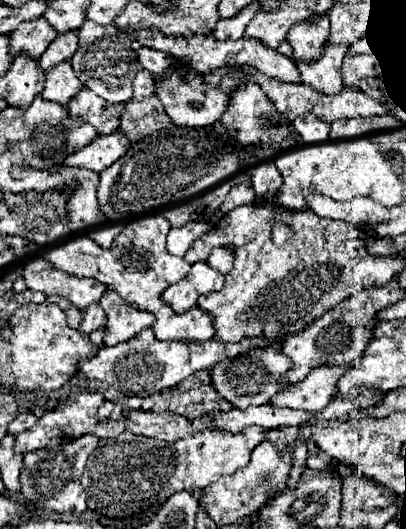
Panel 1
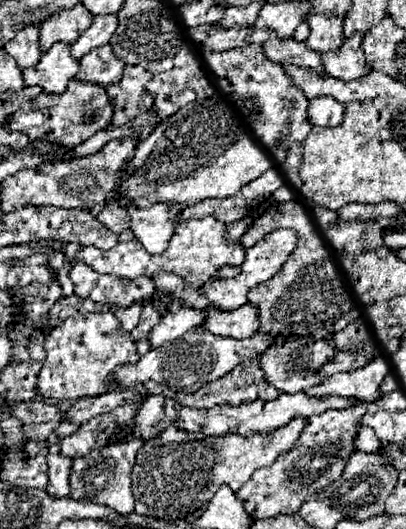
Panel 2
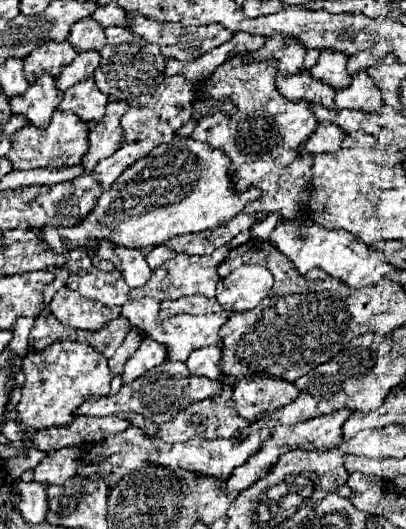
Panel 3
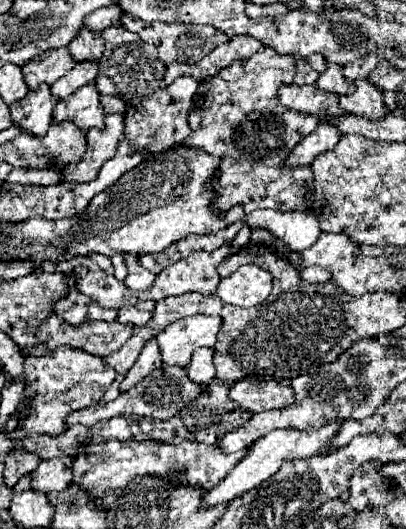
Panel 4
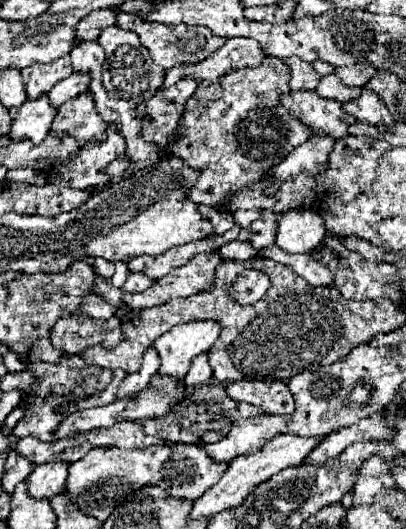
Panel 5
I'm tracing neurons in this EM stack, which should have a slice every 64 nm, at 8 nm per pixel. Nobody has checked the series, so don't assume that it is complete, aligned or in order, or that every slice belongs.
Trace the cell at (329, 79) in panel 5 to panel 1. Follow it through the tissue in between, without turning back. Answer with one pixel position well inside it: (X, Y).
(309, 38)

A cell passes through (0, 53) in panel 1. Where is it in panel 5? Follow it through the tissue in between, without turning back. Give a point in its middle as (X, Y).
(8, 83)

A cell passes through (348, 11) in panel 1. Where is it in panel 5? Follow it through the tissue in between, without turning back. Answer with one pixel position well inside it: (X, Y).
(358, 76)

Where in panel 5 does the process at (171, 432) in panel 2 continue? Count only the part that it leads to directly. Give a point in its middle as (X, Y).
(148, 528)

